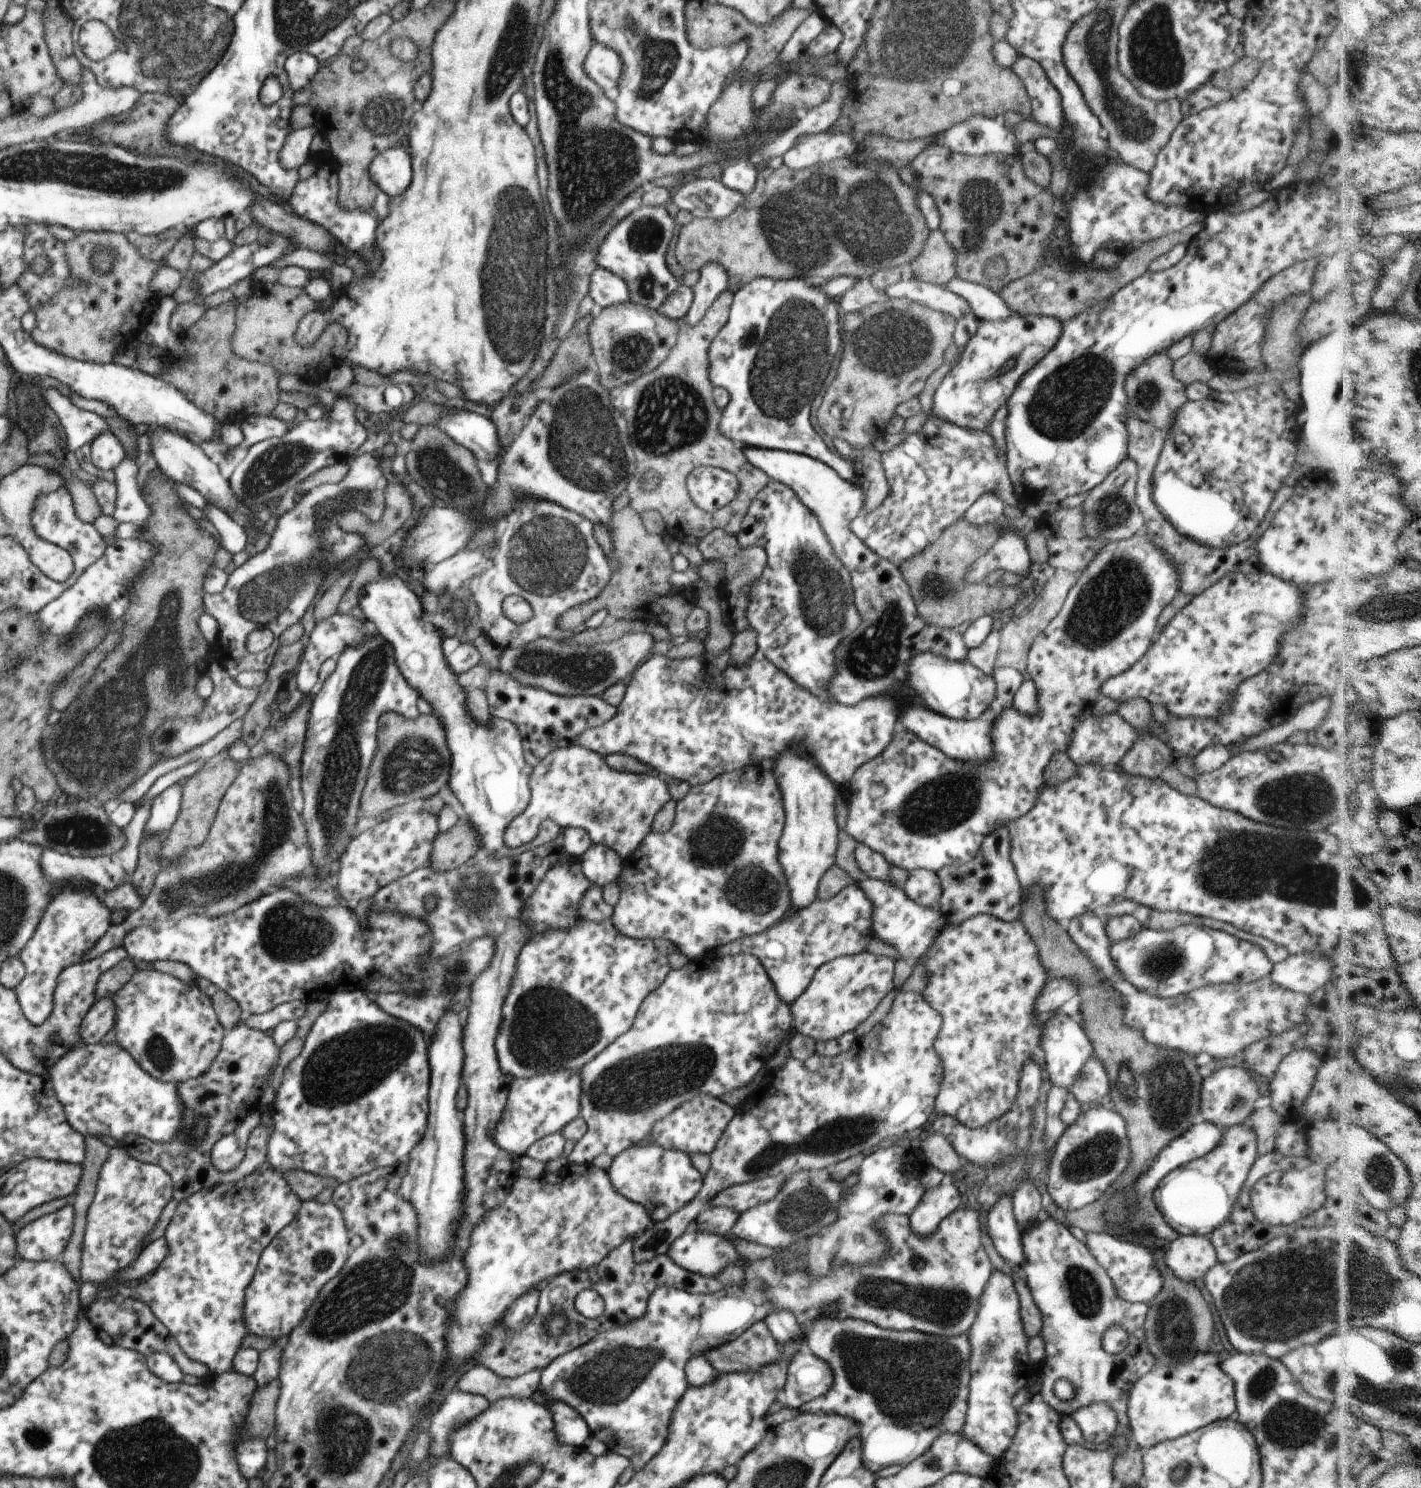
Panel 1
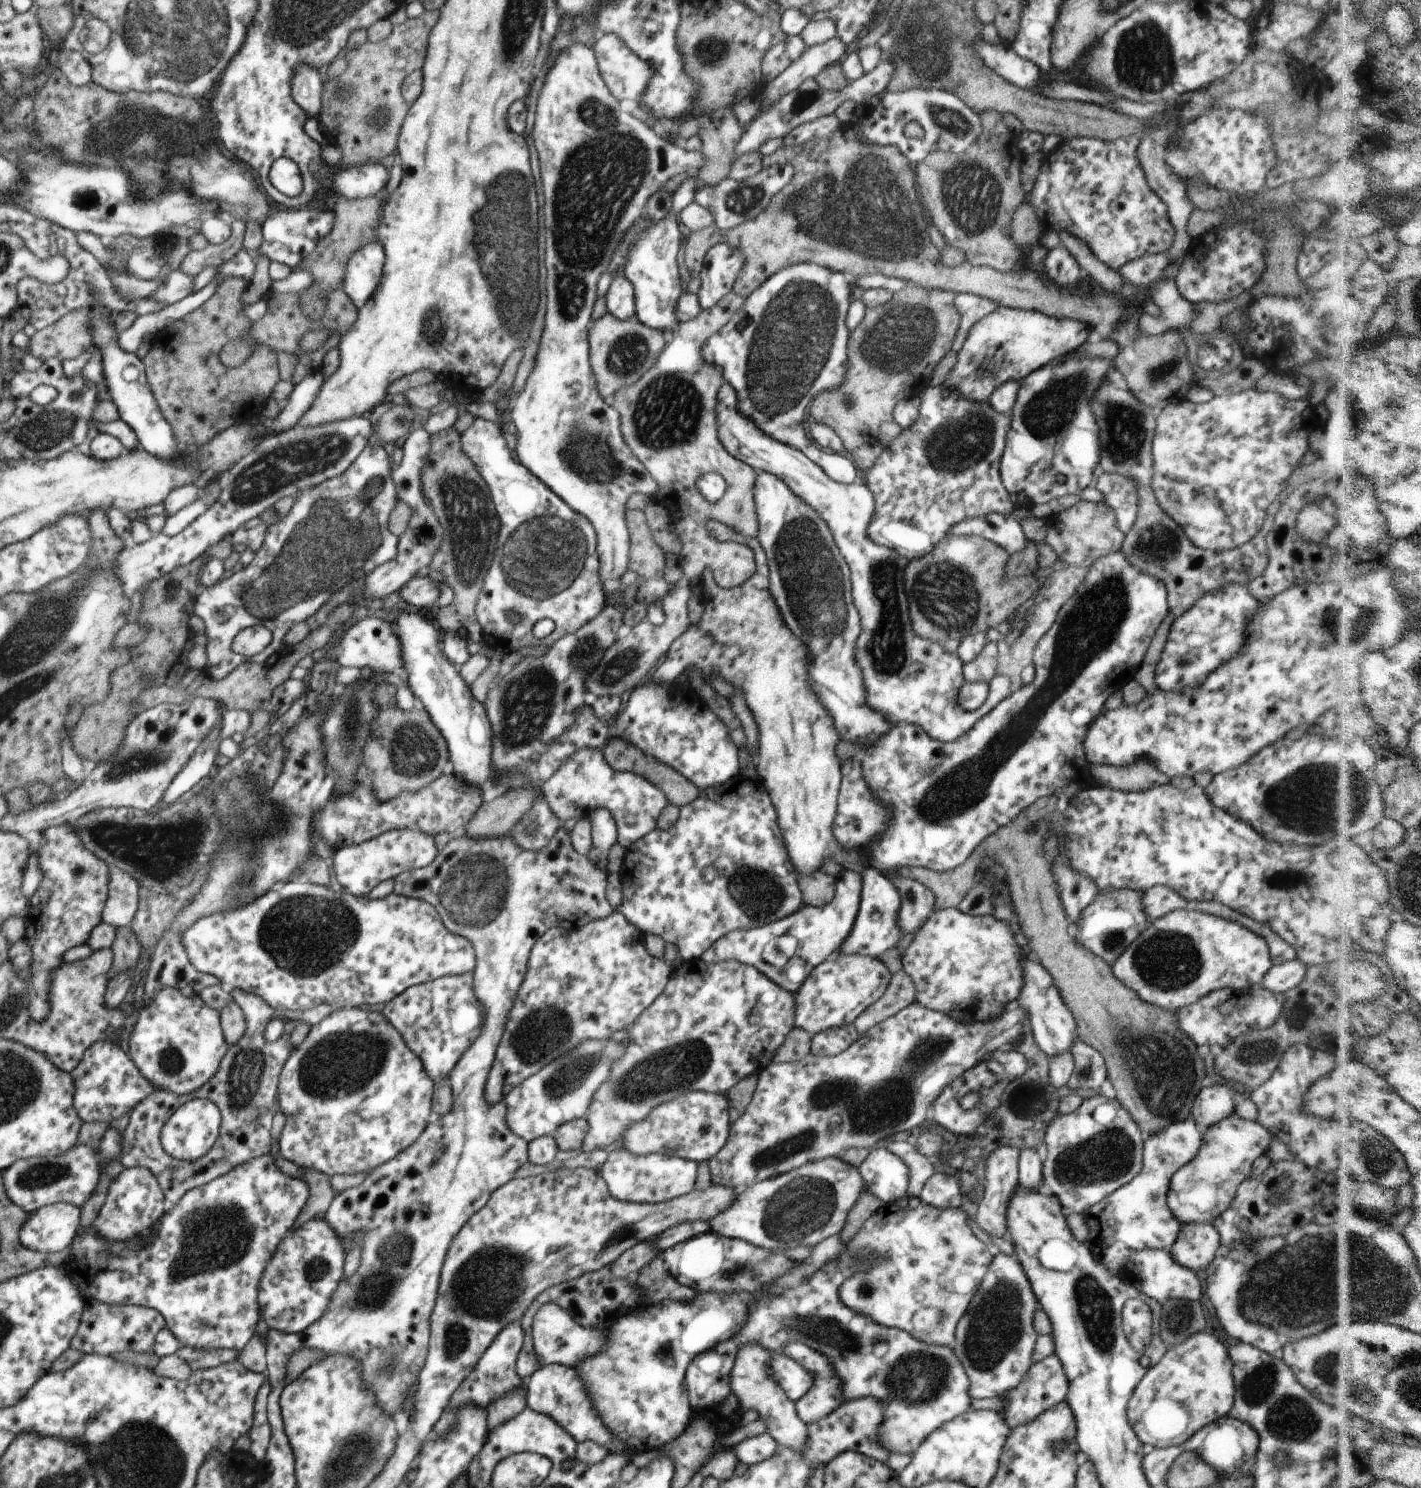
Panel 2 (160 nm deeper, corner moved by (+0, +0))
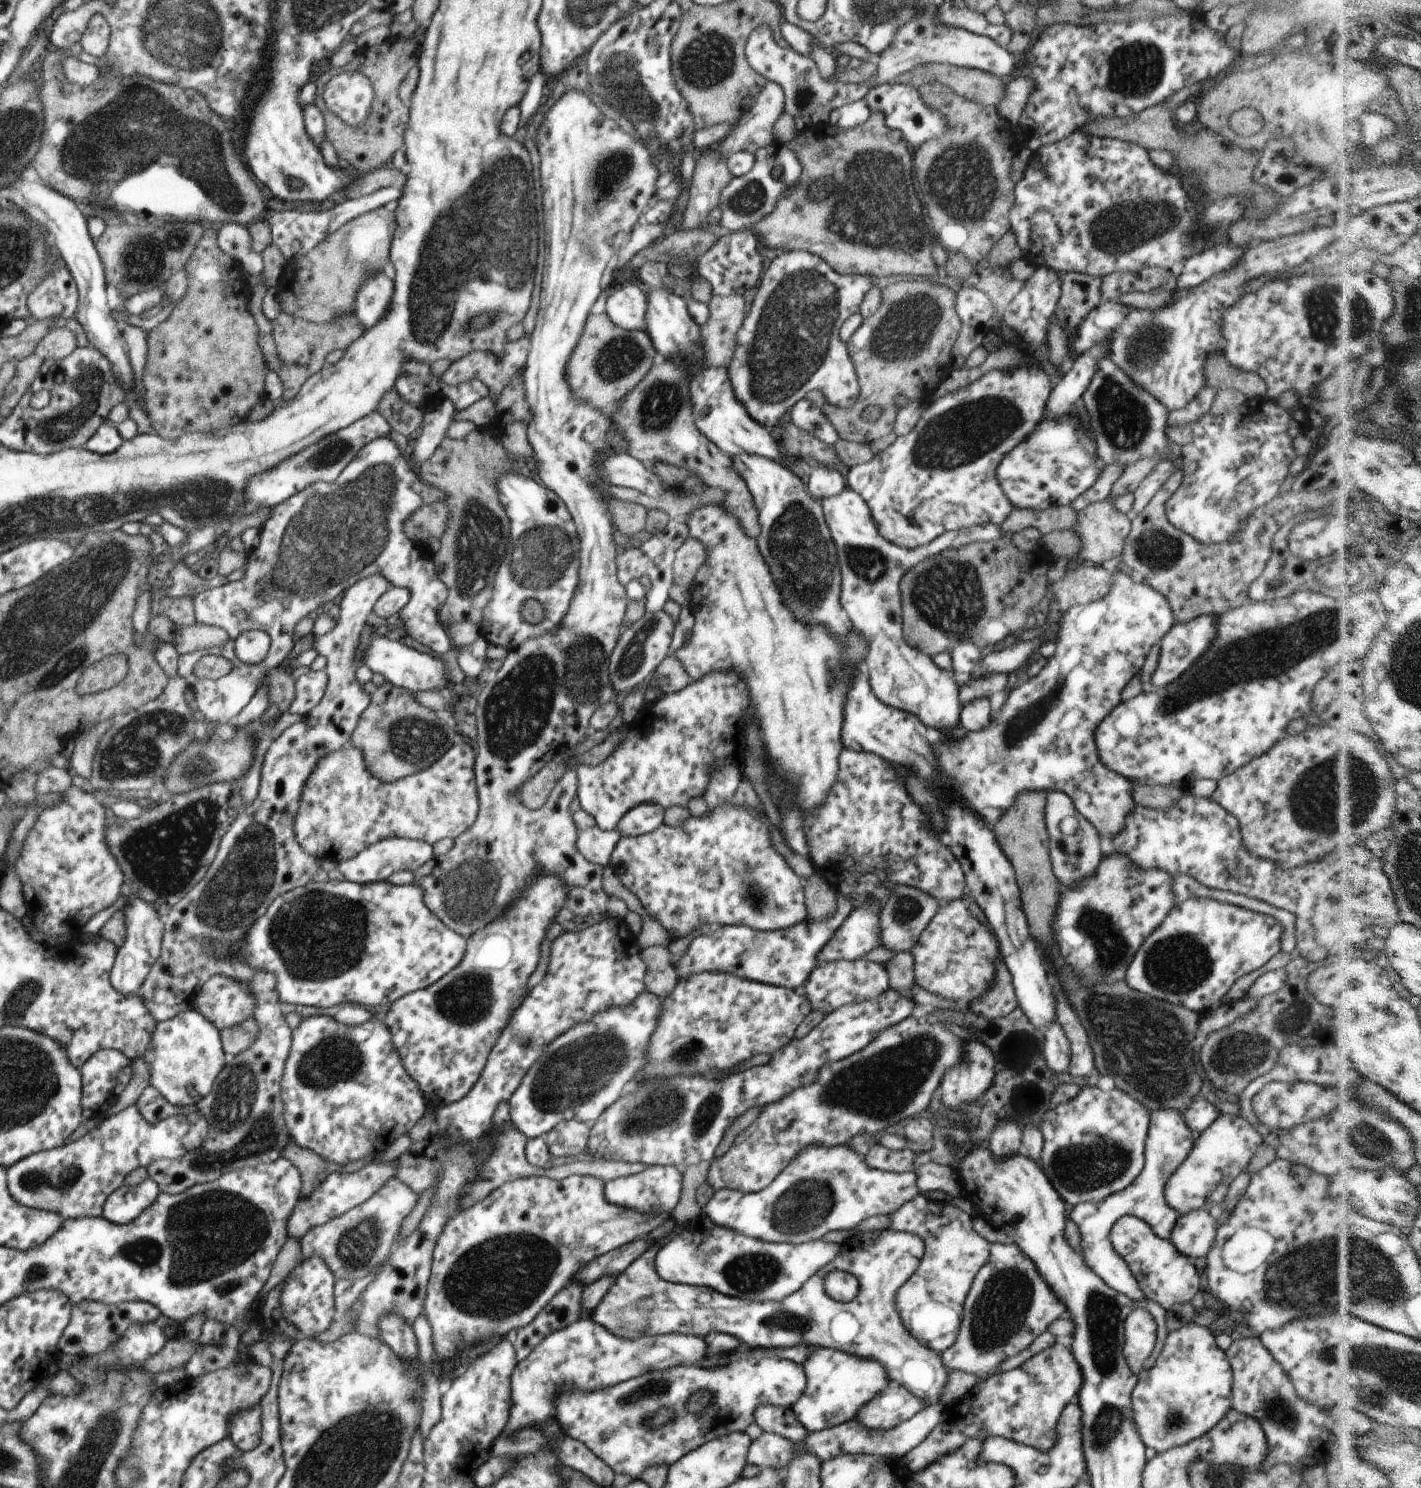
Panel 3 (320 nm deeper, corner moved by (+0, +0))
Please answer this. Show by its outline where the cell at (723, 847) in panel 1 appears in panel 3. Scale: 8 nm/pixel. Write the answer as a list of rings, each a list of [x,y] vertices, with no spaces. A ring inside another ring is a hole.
[[[724,803],[720,807],[711,809],[707,816],[695,818],[689,816],[688,819],[678,827],[659,825],[655,830],[634,837],[620,836],[609,855],[608,866],[612,868],[617,880],[638,898],[641,906],[668,932],[671,938],[686,936],[691,930],[699,928],[704,932],[711,926],[723,925],[745,925],[756,931],[778,931],[788,929],[798,922],[806,920],[806,908],[804,905],[803,879],[797,877],[791,868],[785,863],[783,857],[771,846],[768,833],[769,820],[765,812],[759,813],[748,807],[737,808],[732,804]]]

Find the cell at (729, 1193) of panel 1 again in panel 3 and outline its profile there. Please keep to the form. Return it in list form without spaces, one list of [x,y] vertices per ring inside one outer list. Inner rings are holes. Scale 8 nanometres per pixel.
[[[569,1175],[563,1179],[555,1180],[544,1176],[530,1176],[524,1179],[517,1179],[503,1183],[487,1194],[487,1196],[470,1206],[468,1209],[459,1211],[455,1216],[445,1221],[441,1232],[437,1235],[432,1259],[430,1264],[430,1275],[426,1284],[426,1293],[422,1311],[431,1327],[432,1347],[434,1352],[435,1368],[445,1386],[457,1374],[455,1368],[449,1364],[445,1365],[444,1360],[454,1357],[455,1353],[462,1351],[475,1341],[482,1341],[485,1337],[499,1335],[501,1338],[505,1334],[513,1333],[515,1329],[525,1326],[533,1320],[533,1317],[549,1302],[549,1299],[562,1287],[567,1286],[572,1280],[572,1276],[580,1269],[582,1264],[592,1261],[593,1257],[613,1250],[618,1246],[631,1242],[638,1238],[645,1238],[656,1226],[659,1226],[669,1213],[635,1213],[630,1209],[624,1209],[608,1203],[603,1196],[604,1181],[600,1178],[589,1175]]]

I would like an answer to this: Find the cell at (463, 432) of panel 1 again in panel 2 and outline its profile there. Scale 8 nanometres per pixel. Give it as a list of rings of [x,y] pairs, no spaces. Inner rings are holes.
[[[475,417],[473,423],[459,436],[463,452],[476,466],[477,472],[488,486],[500,522],[494,557],[486,572],[474,615],[480,624],[483,644],[491,650],[504,653],[525,651],[525,648],[532,646],[548,647],[561,637],[574,633],[584,622],[600,613],[604,605],[604,593],[598,582],[594,528],[585,517],[571,510],[548,486],[535,478],[516,458],[511,458],[502,433],[503,428],[499,422]],[[507,614],[519,616],[519,622],[510,622]],[[542,618],[549,618],[554,626],[546,637],[537,639],[530,629]]]

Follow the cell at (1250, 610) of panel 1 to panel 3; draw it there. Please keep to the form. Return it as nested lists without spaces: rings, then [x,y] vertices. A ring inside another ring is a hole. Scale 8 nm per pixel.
[[[1201,615],[1189,622],[1173,624],[1160,640],[1158,661],[1150,676],[1149,686],[1151,689],[1160,688],[1172,683],[1184,670],[1187,670],[1193,661],[1197,660],[1215,636],[1215,615]]]

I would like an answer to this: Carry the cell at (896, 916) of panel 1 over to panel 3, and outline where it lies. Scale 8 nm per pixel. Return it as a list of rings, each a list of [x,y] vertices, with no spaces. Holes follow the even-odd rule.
[[[870,899],[859,909],[853,909],[817,951],[817,964],[860,959],[866,952],[879,946],[880,910],[881,905]]]

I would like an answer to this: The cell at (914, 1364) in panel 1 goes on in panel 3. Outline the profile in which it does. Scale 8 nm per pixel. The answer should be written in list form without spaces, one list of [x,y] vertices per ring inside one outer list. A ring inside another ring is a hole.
[[[667,1217],[645,1236],[648,1247],[644,1253],[630,1262],[629,1266],[626,1266],[625,1270],[622,1270],[614,1278],[607,1292],[604,1292],[603,1298],[588,1315],[595,1324],[605,1328],[613,1336],[625,1340],[669,1333],[704,1337],[707,1333],[715,1331],[730,1334],[751,1348],[780,1349],[797,1345],[828,1347],[854,1354],[856,1357],[877,1359],[885,1369],[888,1382],[895,1381],[905,1387],[905,1390],[918,1396],[924,1402],[924,1406],[940,1402],[940,1390],[944,1387],[948,1370],[942,1364],[939,1354],[918,1343],[917,1339],[905,1330],[896,1309],[897,1289],[915,1272],[924,1253],[924,1242],[920,1236],[891,1229],[856,1233],[840,1243],[840,1250],[835,1258],[817,1270],[793,1294],[779,1302],[751,1302],[747,1299],[721,1294],[704,1286],[672,1283],[659,1278],[655,1272],[653,1261],[657,1251],[662,1247],[661,1239],[664,1239],[675,1228],[676,1223],[673,1218]],[[831,1270],[844,1270],[857,1279],[858,1291],[850,1301],[834,1301],[823,1291],[823,1278]]]

